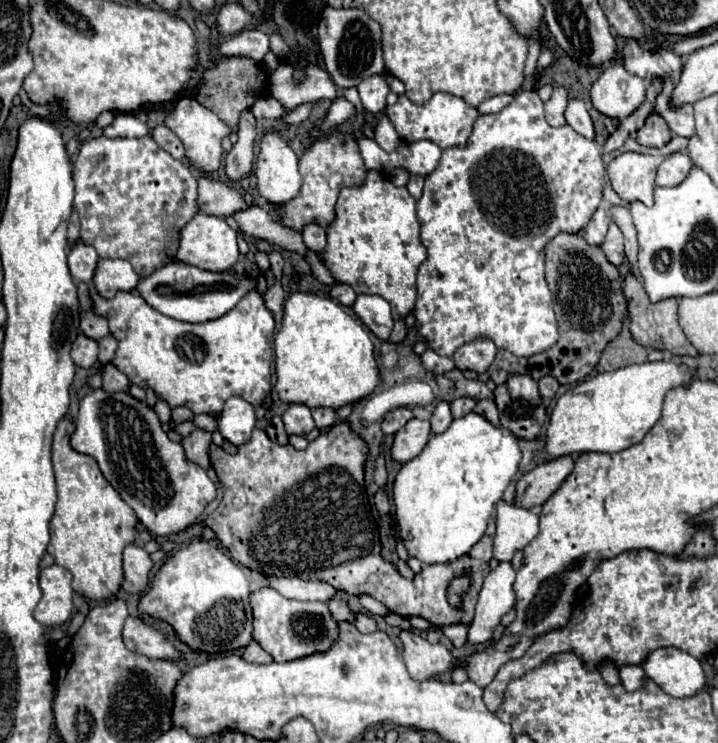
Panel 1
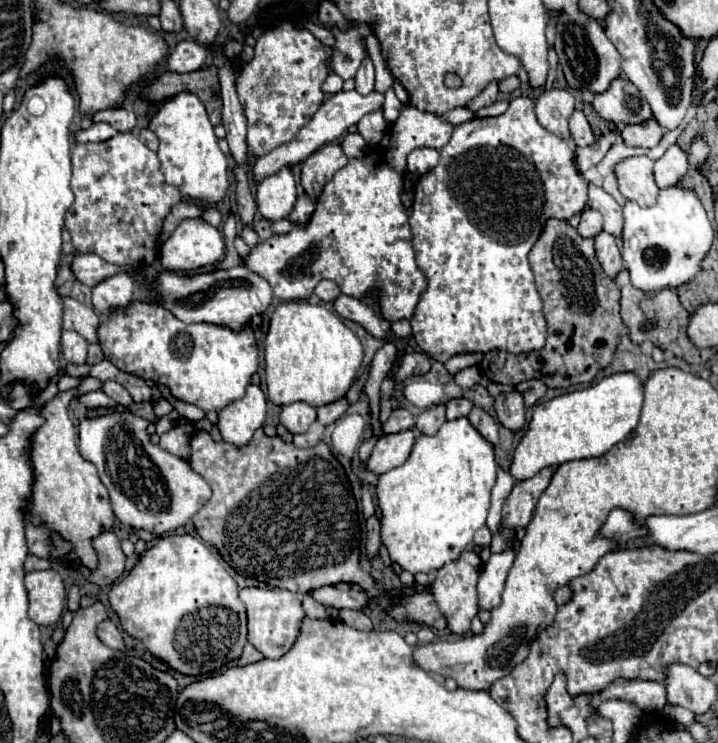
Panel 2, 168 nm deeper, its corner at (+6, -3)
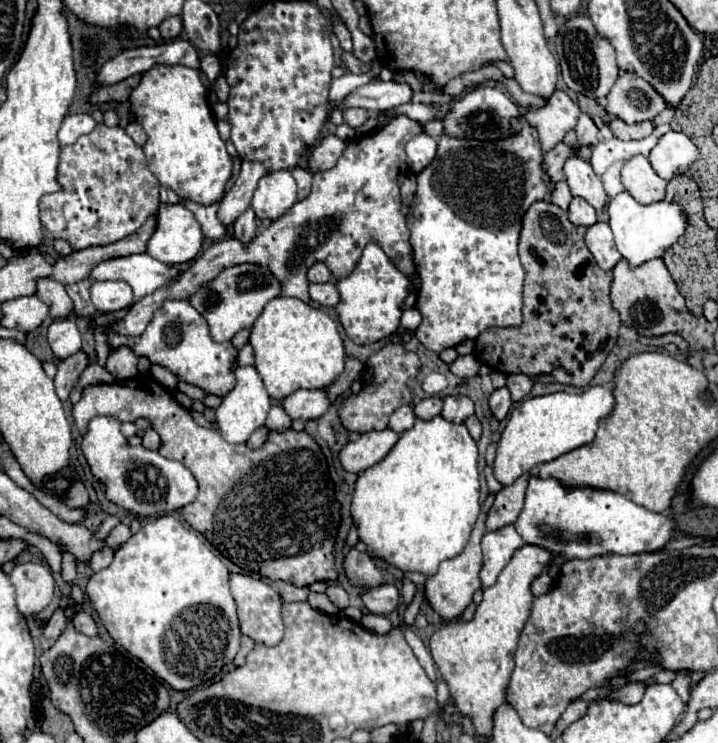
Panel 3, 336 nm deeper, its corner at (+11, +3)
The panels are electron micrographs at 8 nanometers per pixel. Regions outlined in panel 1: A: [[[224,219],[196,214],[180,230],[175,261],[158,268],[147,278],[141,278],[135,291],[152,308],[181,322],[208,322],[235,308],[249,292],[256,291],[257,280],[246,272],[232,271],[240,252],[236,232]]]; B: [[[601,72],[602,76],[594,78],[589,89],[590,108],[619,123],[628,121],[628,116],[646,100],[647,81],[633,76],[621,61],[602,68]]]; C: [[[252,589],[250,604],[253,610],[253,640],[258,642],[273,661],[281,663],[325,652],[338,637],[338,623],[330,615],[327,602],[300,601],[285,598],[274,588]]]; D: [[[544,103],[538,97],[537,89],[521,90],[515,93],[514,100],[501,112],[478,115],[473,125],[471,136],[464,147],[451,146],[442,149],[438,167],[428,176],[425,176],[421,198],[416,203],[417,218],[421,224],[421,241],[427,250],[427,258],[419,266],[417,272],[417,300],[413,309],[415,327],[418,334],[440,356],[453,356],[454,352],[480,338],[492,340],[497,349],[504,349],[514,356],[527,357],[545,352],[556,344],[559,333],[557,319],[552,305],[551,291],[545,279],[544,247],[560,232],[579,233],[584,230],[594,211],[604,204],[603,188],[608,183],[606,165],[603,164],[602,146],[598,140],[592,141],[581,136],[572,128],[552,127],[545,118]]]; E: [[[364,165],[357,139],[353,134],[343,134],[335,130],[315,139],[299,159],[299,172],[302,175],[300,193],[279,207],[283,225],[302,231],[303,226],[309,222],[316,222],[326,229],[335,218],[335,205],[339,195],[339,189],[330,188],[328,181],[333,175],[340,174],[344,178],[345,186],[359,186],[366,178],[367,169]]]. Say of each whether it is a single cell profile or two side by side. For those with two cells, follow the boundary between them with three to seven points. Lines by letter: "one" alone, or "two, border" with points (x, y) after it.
A: two, border (175, 261), (183, 261), (210, 271), (230, 269)
B: one
C: one
D: one
E: one

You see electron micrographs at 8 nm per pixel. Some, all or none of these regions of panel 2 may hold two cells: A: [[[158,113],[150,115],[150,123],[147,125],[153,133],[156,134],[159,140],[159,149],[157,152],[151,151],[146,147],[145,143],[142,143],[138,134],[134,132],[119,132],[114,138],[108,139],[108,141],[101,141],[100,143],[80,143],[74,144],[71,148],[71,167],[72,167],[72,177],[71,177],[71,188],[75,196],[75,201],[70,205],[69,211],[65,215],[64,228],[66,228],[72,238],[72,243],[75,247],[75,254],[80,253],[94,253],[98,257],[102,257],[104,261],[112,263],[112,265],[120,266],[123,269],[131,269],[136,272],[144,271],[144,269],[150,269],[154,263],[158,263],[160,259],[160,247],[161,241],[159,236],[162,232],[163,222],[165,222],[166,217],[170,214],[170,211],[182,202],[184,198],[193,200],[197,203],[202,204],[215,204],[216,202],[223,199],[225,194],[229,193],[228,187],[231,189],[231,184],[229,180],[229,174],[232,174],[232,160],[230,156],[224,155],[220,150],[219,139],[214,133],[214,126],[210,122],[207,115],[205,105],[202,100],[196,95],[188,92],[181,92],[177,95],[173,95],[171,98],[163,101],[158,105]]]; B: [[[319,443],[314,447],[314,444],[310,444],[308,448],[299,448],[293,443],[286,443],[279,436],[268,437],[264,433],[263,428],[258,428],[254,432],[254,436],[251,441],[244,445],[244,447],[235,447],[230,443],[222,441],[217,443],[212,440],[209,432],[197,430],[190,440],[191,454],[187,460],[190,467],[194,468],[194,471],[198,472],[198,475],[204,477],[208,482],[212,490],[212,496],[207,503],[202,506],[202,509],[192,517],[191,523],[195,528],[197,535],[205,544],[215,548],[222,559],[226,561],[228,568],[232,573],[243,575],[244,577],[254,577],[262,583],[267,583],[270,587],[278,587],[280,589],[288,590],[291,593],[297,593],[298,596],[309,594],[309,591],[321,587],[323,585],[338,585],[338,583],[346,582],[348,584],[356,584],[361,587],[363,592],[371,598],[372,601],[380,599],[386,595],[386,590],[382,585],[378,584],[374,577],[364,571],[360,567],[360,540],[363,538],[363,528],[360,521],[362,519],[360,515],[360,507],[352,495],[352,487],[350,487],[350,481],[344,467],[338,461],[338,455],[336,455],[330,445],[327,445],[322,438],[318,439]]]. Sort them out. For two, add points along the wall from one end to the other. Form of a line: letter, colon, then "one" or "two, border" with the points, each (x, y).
A: two, border (157, 152), (162, 179), (166, 183), (173, 184), (185, 197)
B: one

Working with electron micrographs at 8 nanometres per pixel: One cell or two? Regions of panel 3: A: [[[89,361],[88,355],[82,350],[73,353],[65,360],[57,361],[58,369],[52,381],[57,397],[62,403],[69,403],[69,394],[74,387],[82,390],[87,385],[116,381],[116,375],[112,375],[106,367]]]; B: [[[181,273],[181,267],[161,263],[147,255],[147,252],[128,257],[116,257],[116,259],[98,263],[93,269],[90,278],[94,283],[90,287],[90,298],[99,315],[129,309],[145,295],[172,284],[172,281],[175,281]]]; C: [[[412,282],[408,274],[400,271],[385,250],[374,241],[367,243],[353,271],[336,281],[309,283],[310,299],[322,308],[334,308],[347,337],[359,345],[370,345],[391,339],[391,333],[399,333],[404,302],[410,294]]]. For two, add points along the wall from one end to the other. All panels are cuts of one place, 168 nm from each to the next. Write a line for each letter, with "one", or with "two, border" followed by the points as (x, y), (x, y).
A: two, border (90, 362), (78, 376), (74, 384), (75, 386)
B: two, border (94, 281), (124, 280), (132, 291), (133, 303)
C: two, border (334, 281), (334, 287), (338, 293), (338, 300), (334, 308)

